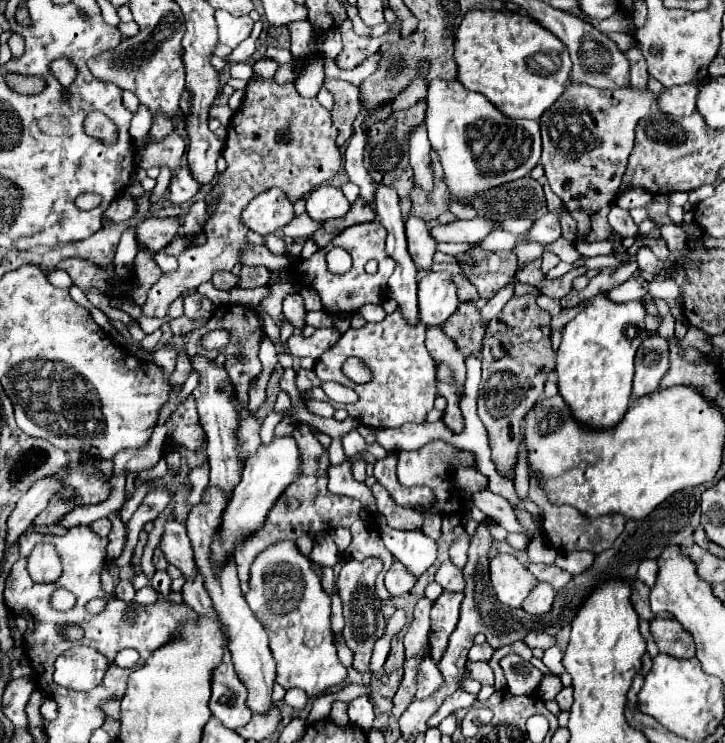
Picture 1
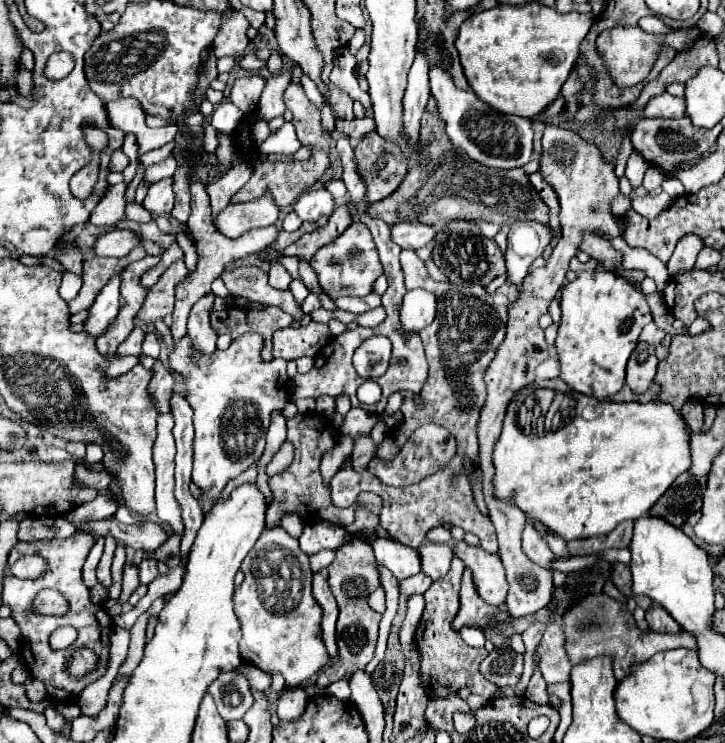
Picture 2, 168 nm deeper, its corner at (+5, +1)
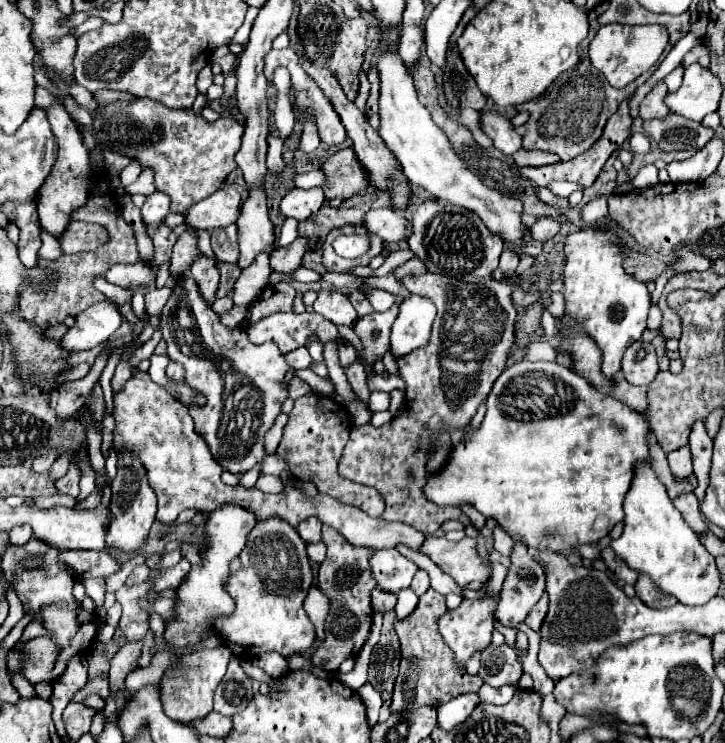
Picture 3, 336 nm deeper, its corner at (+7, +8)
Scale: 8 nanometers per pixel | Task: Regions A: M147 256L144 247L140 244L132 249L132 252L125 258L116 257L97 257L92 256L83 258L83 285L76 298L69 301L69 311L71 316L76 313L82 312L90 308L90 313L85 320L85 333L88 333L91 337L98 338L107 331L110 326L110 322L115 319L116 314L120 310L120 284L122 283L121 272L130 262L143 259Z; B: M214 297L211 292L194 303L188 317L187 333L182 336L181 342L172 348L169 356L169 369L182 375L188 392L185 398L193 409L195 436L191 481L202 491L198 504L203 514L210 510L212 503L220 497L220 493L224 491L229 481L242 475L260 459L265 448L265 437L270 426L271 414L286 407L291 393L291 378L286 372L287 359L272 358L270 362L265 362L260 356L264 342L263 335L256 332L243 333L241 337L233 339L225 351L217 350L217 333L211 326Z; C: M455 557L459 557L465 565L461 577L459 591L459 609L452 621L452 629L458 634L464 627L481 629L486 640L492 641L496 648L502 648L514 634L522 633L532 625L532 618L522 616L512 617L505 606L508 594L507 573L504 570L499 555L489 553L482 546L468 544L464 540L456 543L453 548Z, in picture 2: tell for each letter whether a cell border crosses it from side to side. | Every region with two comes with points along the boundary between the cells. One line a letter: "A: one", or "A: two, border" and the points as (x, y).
A: two, border (120, 272), (116, 272), (99, 290), (90, 308)
B: two, border (185, 335), (194, 350), (212, 354), (216, 349)
C: two, border (465, 568), (471, 571), (474, 587), (487, 602), (504, 606)

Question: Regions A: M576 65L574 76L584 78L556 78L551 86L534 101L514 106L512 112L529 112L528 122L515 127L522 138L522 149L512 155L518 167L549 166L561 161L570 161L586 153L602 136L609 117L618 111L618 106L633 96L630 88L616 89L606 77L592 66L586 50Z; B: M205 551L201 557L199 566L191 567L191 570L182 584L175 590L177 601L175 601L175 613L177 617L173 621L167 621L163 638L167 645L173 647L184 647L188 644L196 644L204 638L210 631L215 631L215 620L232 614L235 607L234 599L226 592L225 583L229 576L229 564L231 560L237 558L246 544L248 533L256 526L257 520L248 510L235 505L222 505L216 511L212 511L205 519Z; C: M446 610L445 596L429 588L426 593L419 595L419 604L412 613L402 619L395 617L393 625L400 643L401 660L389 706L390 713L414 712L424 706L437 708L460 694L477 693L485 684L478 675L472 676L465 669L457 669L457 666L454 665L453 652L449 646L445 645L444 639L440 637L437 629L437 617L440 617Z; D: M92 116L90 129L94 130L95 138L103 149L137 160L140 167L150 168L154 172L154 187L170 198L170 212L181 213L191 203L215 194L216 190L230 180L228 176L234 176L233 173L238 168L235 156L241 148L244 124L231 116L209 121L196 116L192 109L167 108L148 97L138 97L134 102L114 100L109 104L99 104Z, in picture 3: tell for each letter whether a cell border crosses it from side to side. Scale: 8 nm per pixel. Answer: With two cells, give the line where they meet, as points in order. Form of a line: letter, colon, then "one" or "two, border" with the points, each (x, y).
A: two, border (522, 149), (551, 152), (556, 154), (561, 160)
B: one
C: one
D: one

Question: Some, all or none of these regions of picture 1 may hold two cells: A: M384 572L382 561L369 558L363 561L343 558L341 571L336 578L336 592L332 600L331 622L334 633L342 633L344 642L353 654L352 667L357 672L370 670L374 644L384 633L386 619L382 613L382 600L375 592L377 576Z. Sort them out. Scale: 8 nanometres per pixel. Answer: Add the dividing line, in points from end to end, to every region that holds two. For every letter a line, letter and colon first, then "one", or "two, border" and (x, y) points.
A: two, border (336, 591), (341, 603), (342, 632)

